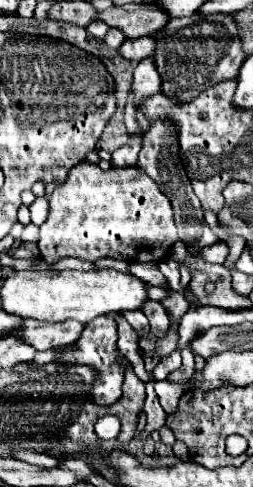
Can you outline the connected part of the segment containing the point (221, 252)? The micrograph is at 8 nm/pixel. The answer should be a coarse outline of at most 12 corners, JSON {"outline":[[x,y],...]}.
{"outline":[[220,241],[220,249],[204,249],[208,263],[224,263],[228,245]]}

